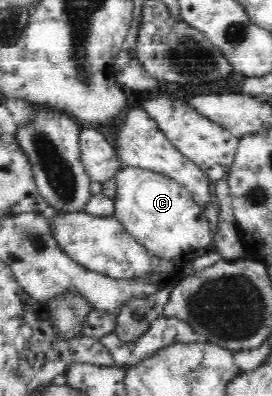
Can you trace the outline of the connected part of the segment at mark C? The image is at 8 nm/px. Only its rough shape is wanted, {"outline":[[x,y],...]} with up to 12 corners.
{"outline":[[132,166],[115,216],[158,257],[193,260],[212,242],[184,186]]}

